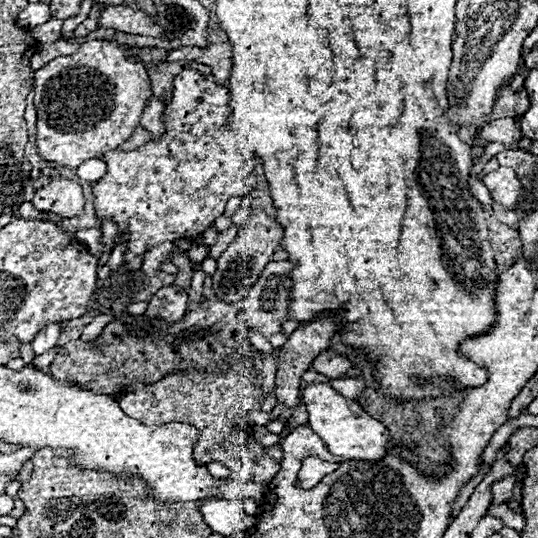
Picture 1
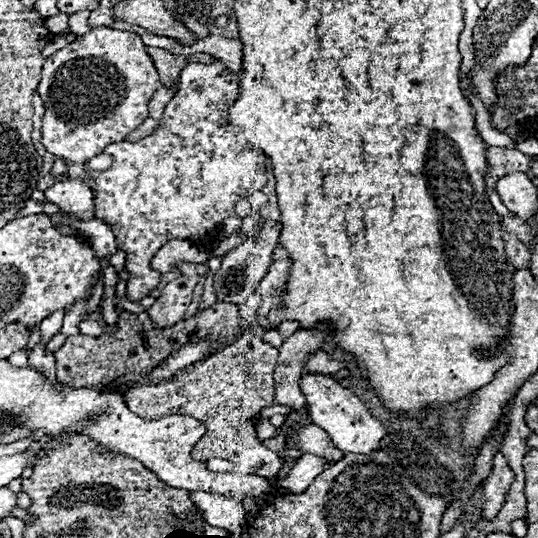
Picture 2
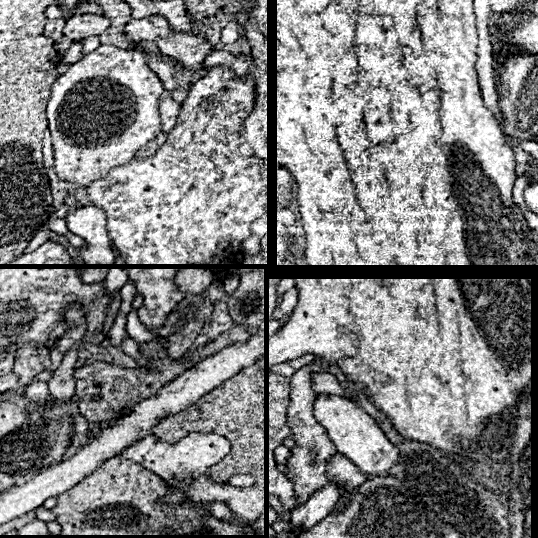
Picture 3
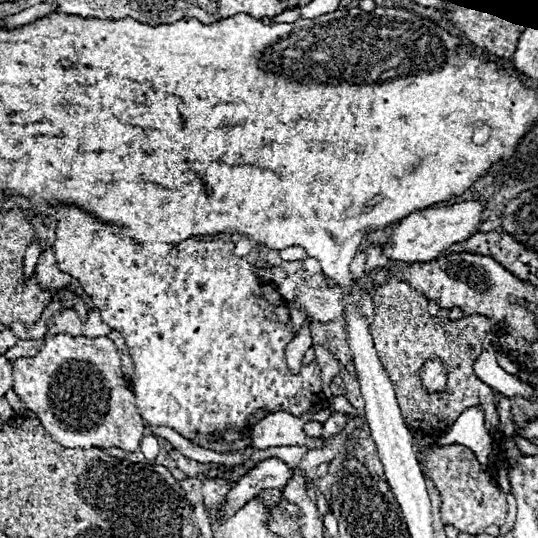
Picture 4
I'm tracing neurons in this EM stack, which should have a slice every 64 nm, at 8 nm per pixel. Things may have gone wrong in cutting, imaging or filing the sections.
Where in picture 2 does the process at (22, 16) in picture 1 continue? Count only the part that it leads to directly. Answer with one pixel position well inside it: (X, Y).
(47, 6)

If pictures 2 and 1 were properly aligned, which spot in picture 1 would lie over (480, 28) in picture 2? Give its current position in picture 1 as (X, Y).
(470, 27)

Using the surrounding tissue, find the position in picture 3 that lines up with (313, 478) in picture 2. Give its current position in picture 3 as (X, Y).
(335, 505)

